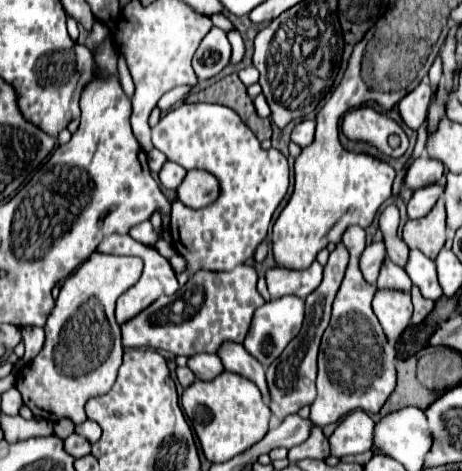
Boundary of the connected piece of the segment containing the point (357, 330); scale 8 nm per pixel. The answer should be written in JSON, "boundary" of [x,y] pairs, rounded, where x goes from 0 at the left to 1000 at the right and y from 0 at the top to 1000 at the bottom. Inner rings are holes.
{"boundary":[[[758,478],[740,495],[740,516],[758,533],[758,558],[749,588],[727,622],[714,694],[701,703],[693,754],[688,754],[688,805],[684,851],[671,860],[671,894],[701,907],[727,898],[753,877],[784,868],[792,877],[818,877],[857,817],[857,741],[840,732],[840,720],[801,652],[814,609],[797,605],[775,571],[779,537],[792,524],[792,495],[775,478]]]}

